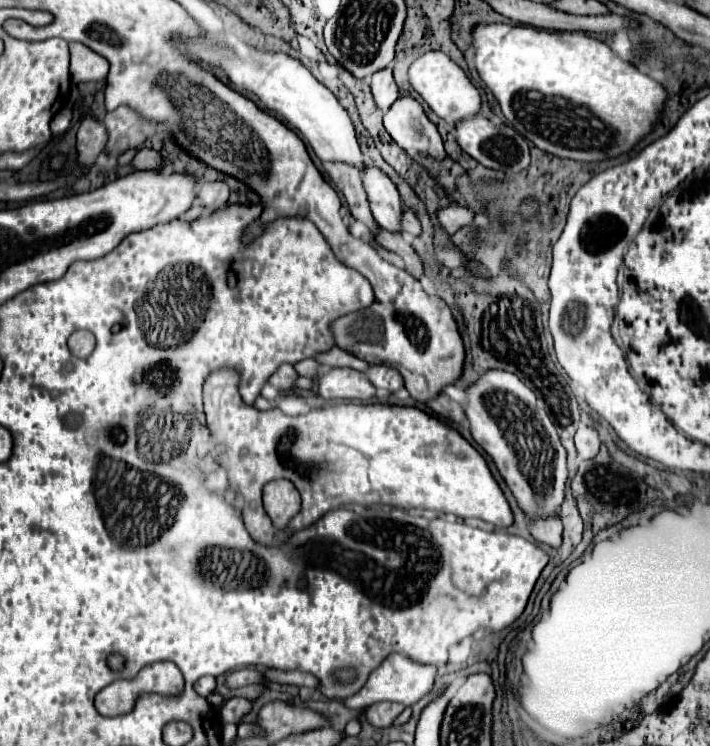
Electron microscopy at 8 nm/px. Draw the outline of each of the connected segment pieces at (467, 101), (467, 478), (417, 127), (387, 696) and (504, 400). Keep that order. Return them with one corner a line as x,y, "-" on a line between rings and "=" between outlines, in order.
428,51
422,57
418,57
410,67
410,83
412,87
422,95
422,99
428,103
428,107
444,121
458,123
466,117
474,117
480,111
480,91
470,83
466,73
442,51
=
224,367
204,383
204,413
210,437
216,443
224,443
224,451
216,457
218,465
228,473
228,485
236,495
244,499
242,519
254,541
270,545
274,541
274,525
262,507
262,487
272,479
288,479
302,495
302,509
290,521
292,529
310,527
330,509
342,505
392,505
400,509
432,509
438,513
452,513
462,519
482,519
496,527
512,525
510,505
492,477
484,457
454,429
440,423
436,417
416,407
396,405
354,405
342,403
336,407
314,409
306,415
290,417
280,409
258,411
246,405
238,393
238,371
=
406,95
398,97
384,115
384,127
402,149
418,149
420,153
444,159
446,151
436,125
426,117
422,105
=
390,653
390,657
386,657
382,661
382,665
368,677
368,681
360,689
360,693
354,695
354,697
348,697
344,703
350,709
370,707
378,701
394,701
394,703
402,703
406,707
412,707
422,695
426,695
432,689
434,677
436,677
436,667
434,665
418,665
416,661
410,661
410,657
406,657
402,653
400,655
=
488,371
468,389
466,417
474,441
492,457
524,515
530,521
536,517
558,517
568,479
566,449
562,447
548,413
538,407
534,391
530,391
514,373

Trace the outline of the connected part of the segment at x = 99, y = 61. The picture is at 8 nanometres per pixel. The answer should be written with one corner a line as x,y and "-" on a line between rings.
68,43
70,75
73,84
82,81
102,81
108,75
108,61
82,43

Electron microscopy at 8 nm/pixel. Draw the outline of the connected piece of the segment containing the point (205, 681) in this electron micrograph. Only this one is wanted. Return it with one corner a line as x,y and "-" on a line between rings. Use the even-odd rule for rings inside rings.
200,677
194,685
194,689
202,695
202,697
208,697
210,693
214,693
216,689
216,677

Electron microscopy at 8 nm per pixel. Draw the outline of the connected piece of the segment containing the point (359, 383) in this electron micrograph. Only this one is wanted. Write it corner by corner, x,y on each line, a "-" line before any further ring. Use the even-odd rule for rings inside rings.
330,369
320,377
318,393
324,399
360,399
360,401
368,401
376,395
376,387
360,371

